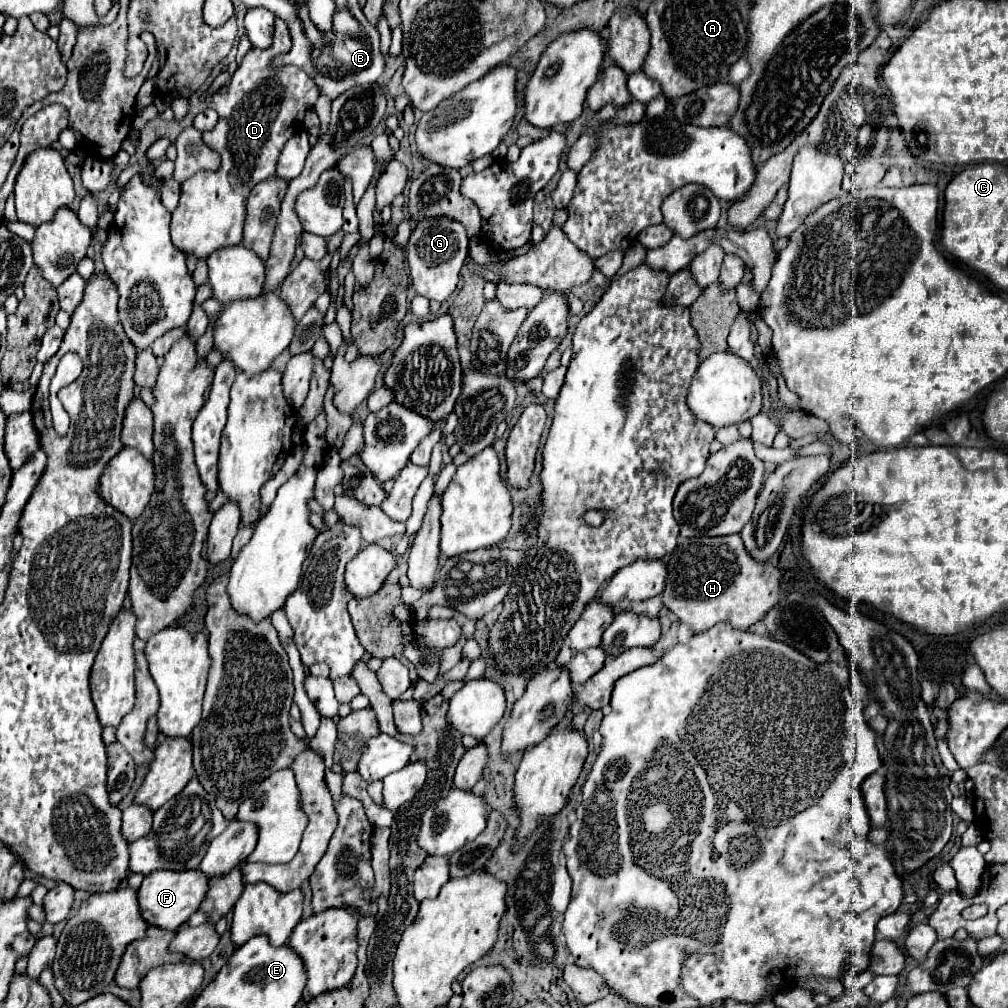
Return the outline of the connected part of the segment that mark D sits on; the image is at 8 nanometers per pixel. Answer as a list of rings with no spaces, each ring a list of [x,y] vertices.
[[[277,17],[273,43],[267,49],[251,47],[233,73],[227,93],[217,91],[207,101],[207,107],[217,111],[219,121],[211,131],[203,131],[201,135],[203,143],[221,155],[221,167],[215,171],[197,171],[181,185],[181,199],[171,219],[171,239],[183,253],[205,259],[215,249],[243,241],[251,189],[275,175],[285,141],[303,129],[303,115],[315,105],[321,91],[303,69],[293,65],[275,69],[271,65],[273,57],[289,49],[289,29],[285,21]]]

